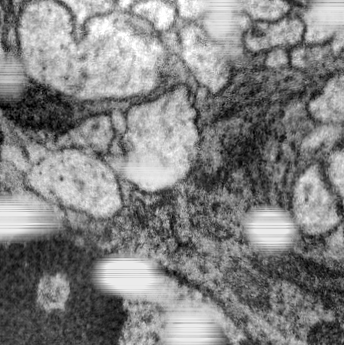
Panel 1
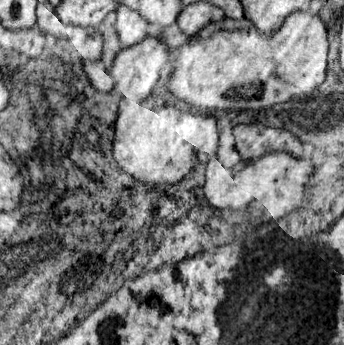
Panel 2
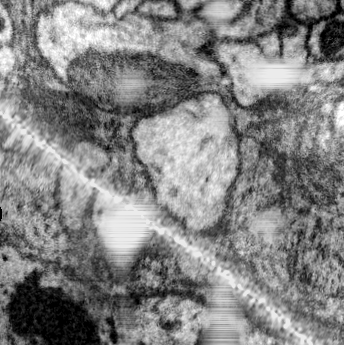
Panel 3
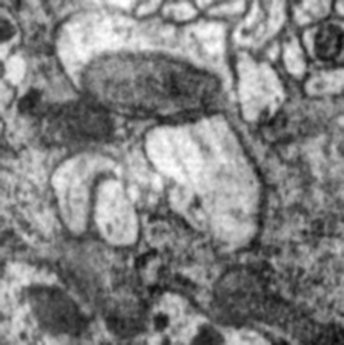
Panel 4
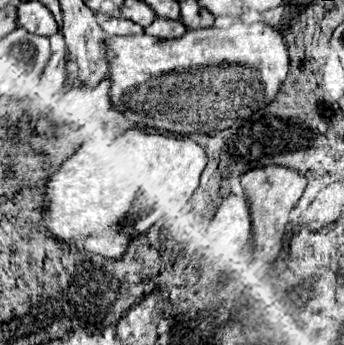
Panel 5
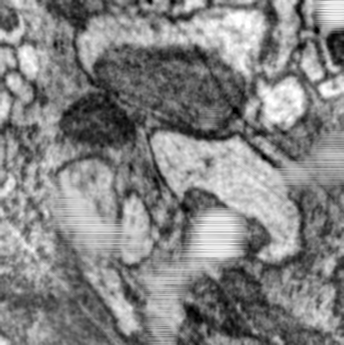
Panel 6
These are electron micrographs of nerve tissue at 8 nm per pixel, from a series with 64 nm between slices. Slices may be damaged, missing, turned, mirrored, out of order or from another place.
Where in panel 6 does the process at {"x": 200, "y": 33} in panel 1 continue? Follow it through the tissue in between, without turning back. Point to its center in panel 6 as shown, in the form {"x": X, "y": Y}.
{"x": 284, "y": 107}

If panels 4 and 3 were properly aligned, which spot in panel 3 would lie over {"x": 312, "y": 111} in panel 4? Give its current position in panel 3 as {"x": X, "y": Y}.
{"x": 304, "y": 105}

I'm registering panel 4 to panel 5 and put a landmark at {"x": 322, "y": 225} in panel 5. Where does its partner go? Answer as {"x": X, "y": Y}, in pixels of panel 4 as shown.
{"x": 29, "y": 226}

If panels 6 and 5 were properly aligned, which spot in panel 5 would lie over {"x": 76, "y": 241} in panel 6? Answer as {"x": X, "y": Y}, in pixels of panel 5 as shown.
{"x": 279, "y": 239}

